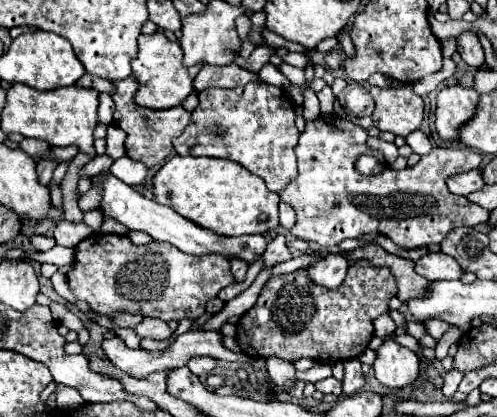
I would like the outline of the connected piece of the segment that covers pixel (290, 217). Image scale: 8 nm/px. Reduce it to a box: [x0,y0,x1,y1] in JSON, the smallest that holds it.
[280,202,296,230]

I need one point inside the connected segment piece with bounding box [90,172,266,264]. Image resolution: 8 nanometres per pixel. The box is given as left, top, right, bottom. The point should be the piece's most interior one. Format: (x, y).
(120, 202)

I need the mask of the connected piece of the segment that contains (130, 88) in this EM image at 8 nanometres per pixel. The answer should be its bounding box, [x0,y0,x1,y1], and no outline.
[112,76,190,168]

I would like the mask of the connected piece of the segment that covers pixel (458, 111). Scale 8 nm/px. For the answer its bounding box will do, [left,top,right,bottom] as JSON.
[436,84,478,140]

